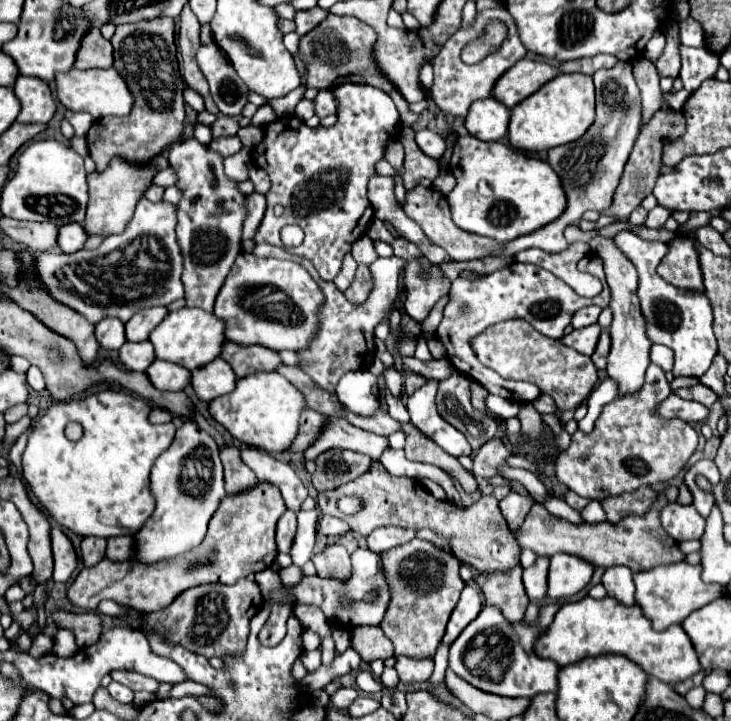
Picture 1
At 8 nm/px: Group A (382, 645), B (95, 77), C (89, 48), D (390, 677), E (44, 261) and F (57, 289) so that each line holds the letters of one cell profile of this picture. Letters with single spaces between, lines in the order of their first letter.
A
B
C
D
E F

